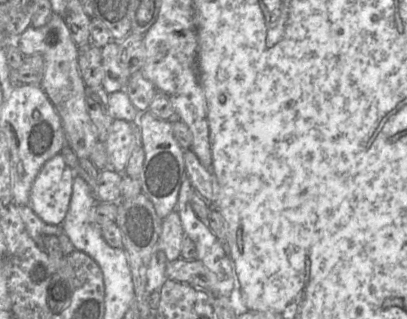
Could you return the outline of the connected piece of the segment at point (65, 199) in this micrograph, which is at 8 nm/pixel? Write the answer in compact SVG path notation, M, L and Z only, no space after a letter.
M57 153L47 160L37 174L30 191L29 206L46 223L51 225L61 224L66 217L72 195L74 171L70 168L61 153Z

